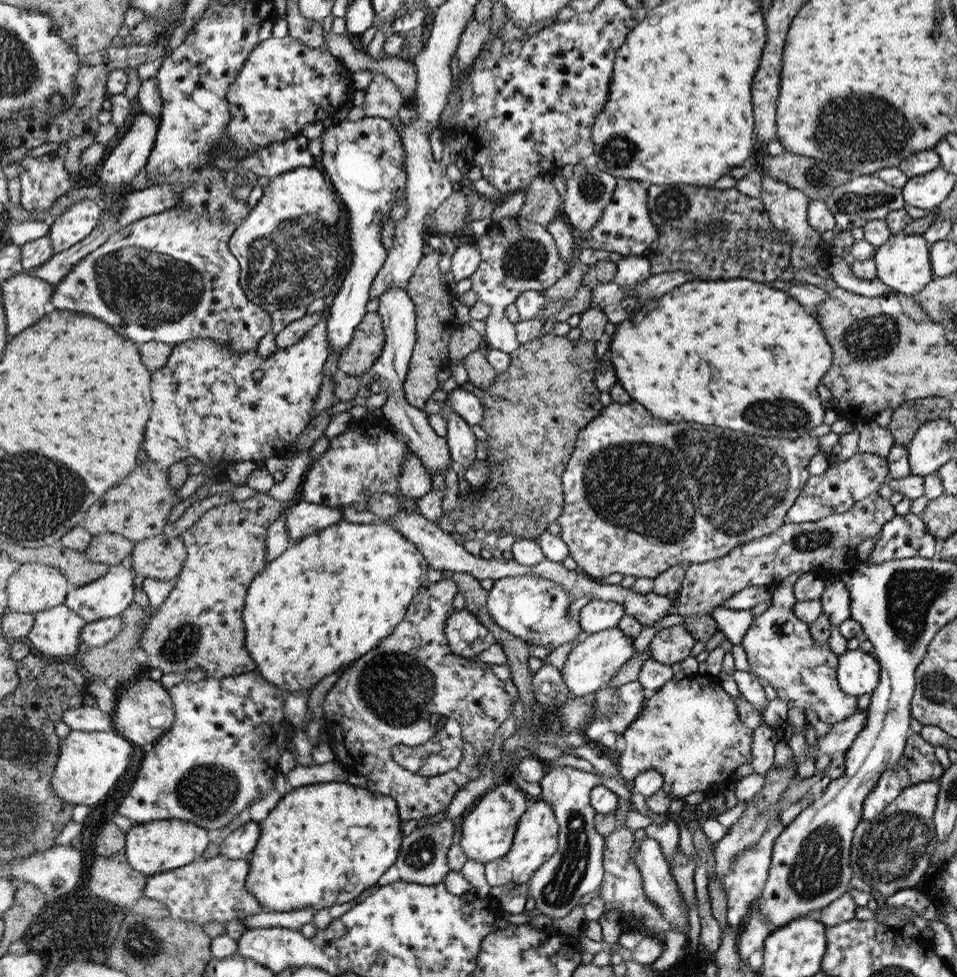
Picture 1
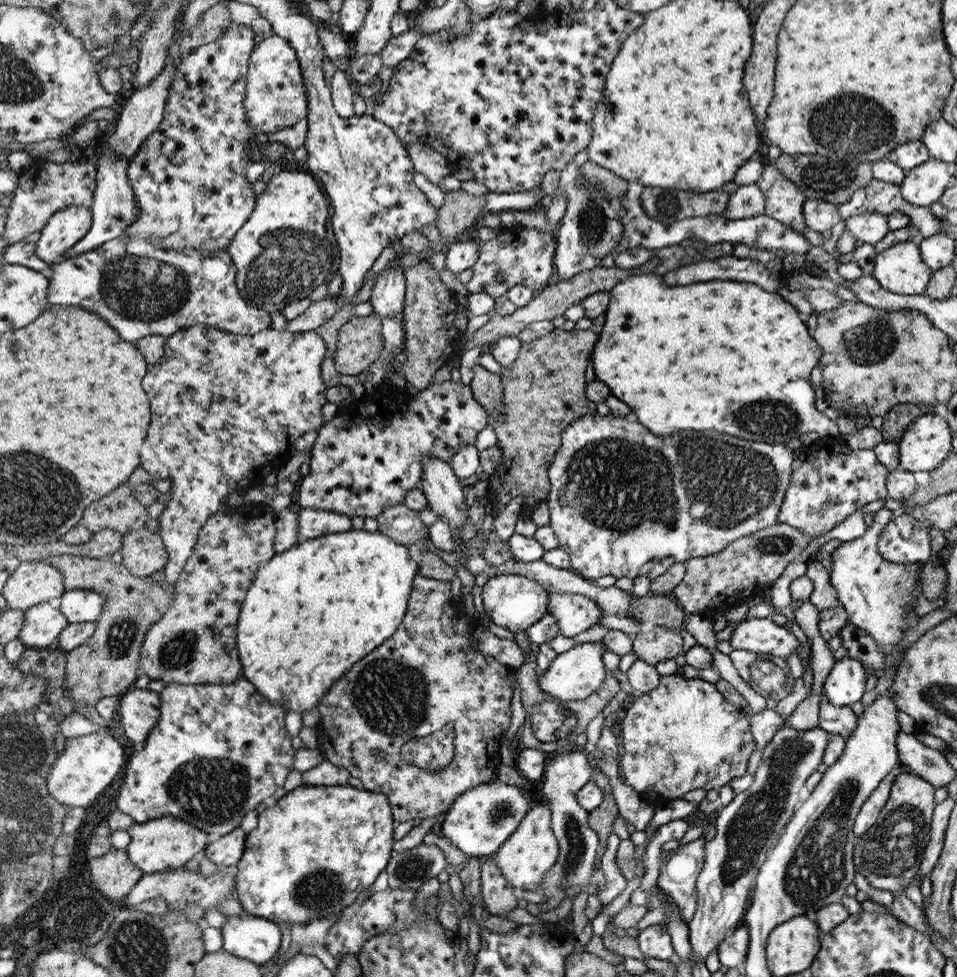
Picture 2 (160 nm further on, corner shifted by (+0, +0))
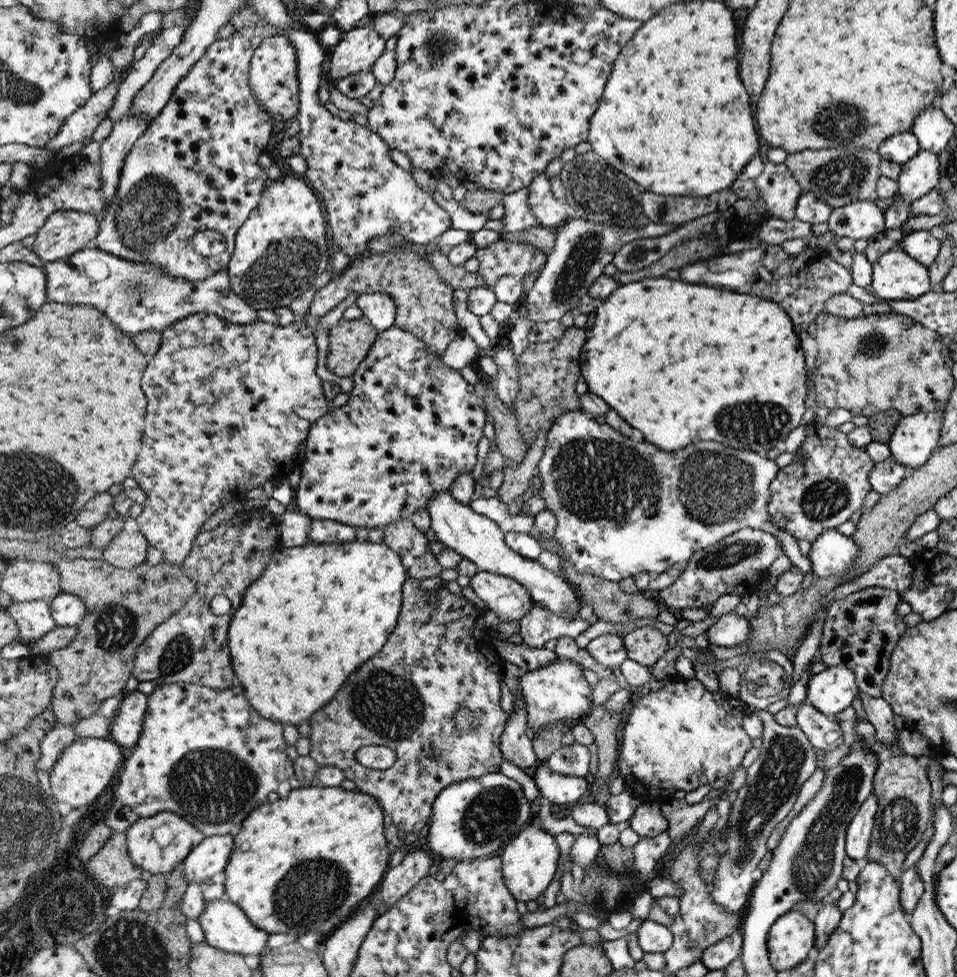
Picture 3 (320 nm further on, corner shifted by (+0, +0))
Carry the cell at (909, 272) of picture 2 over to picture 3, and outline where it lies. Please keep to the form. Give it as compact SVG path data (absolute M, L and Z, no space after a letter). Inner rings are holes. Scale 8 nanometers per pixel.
M894 248L873 263L871 285L883 300L914 300L932 290L929 267Z

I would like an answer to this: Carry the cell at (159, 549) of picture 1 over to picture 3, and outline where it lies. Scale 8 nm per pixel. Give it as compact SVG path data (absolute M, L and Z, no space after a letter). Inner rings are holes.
M120 533L103 552L104 558L114 566L133 569L146 562L149 541L144 533Z

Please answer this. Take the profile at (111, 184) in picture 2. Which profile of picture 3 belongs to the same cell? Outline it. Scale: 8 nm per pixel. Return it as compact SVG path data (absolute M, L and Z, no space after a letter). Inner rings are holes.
M128 115L115 124L110 136L103 142L101 165L104 177L104 194L107 208L116 202L120 181L127 158L140 138L147 133L147 120L144 117Z

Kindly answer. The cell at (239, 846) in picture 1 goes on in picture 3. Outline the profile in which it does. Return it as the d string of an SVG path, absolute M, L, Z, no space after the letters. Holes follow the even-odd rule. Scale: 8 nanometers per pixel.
M232 834L206 837L182 861L182 872L188 883L202 884L208 878L222 875L233 848Z

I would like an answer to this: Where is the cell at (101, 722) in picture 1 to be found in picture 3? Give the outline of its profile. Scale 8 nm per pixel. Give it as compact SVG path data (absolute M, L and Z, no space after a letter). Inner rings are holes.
M58 724L54 727L42 742L42 760L37 768L40 772L52 771L55 764L62 758L64 751L79 739L79 734L73 726Z

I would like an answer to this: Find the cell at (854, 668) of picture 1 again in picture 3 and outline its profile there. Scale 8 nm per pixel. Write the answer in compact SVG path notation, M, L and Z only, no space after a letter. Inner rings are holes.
M842 666L828 667L808 681L805 700L822 714L833 717L851 706L859 692L854 671Z

